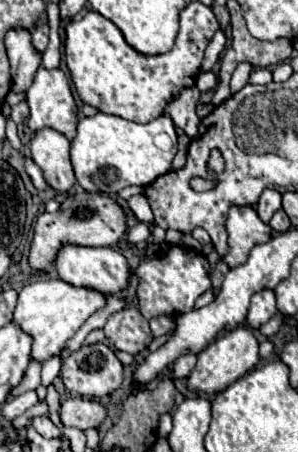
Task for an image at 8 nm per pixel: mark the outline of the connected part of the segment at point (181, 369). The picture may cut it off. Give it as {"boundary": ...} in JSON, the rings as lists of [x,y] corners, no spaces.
{"boundary":[[[191,352],[179,356],[177,362],[175,362],[175,366],[173,366],[173,378],[185,378],[193,370],[195,362],[197,362],[197,356],[191,354]]]}

